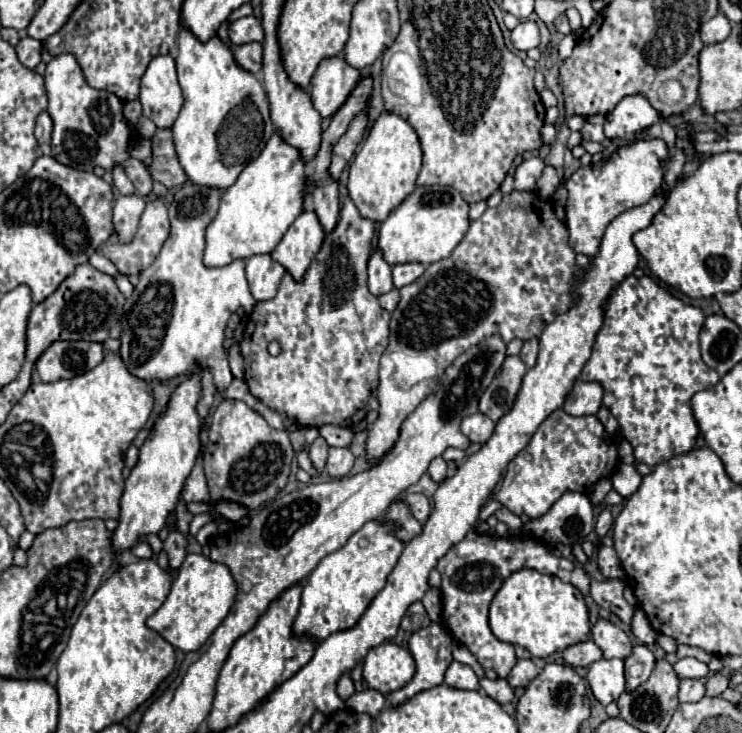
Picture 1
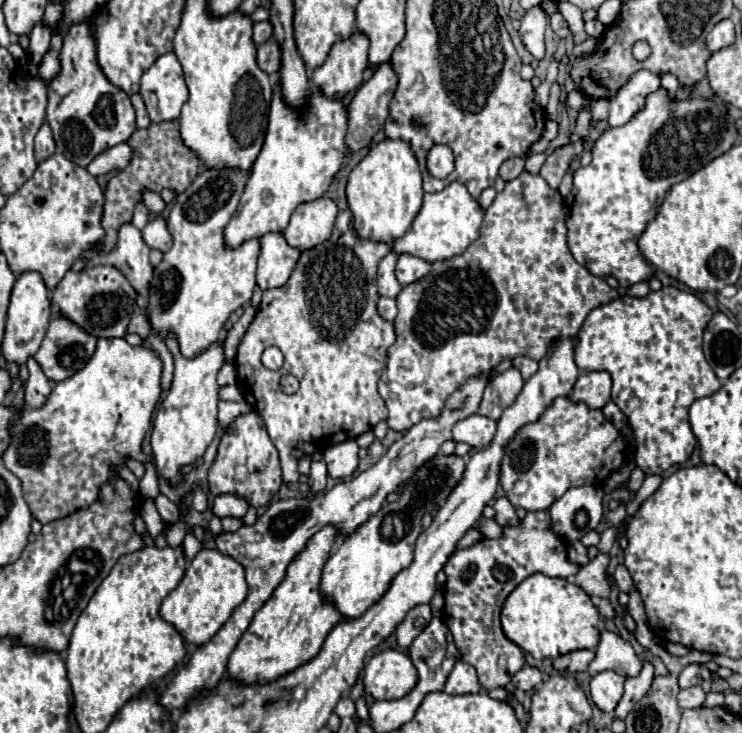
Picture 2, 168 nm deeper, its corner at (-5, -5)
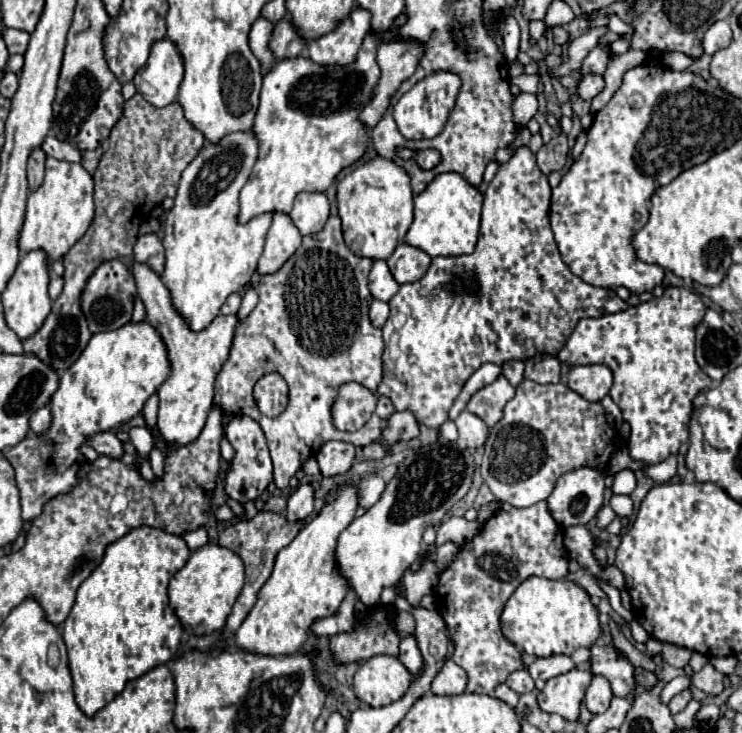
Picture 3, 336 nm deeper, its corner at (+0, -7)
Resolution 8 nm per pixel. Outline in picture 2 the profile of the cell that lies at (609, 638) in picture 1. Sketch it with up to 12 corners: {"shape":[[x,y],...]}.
{"shape":[[602,631],[590,675],[612,669],[634,677],[642,669],[632,645]]}

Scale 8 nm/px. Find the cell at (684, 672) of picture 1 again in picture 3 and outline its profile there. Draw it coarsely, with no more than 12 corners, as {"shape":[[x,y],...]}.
{"shape":[[675,677],[661,691],[661,703],[689,687],[689,679]]}

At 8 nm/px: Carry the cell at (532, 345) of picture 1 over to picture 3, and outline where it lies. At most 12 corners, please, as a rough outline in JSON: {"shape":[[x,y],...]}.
{"shape":[[507,361],[501,365],[503,377],[517,387],[523,381],[523,361]]}

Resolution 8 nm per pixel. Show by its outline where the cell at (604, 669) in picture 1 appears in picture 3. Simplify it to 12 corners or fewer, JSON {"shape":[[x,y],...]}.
{"shape":[[595,675],[585,705],[593,715],[607,711],[613,693],[609,681]]}

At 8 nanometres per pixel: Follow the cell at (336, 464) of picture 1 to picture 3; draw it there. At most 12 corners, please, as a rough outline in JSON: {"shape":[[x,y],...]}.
{"shape":[[327,441],[315,455],[321,475],[347,473],[355,447]]}

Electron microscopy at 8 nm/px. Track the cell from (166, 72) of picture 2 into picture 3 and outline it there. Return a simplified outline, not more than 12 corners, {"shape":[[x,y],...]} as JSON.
{"shape":[[171,39],[151,45],[135,73],[137,91],[155,107],[177,99],[183,57]]}

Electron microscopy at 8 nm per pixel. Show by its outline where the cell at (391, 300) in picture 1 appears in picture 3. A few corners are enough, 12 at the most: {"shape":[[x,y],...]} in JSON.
{"shape":[[375,299],[369,317],[375,327],[383,327],[389,305]]}

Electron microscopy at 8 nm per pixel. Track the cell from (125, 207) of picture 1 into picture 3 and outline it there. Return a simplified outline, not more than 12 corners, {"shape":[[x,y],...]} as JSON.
{"shape":[[131,263],[147,321],[167,345],[165,443],[199,437],[239,323],[191,331],[161,277]]}

